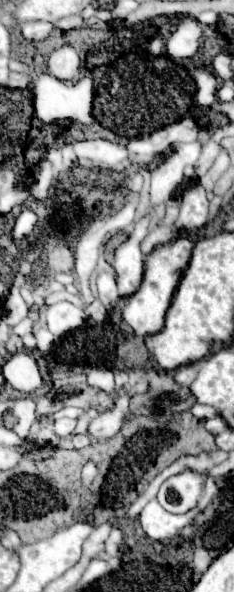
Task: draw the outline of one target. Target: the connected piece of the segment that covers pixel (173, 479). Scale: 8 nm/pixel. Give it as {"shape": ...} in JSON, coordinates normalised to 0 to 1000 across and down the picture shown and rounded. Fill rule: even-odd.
{"shape":[[[786,794],[778,801],[752,801],[752,804],[726,804],[675,828],[675,848],[701,861],[735,865],[735,868],[795,868],[812,861],[829,861],[846,855],[846,841],[863,838],[872,831],[872,801],[838,797],[838,794]]]}

